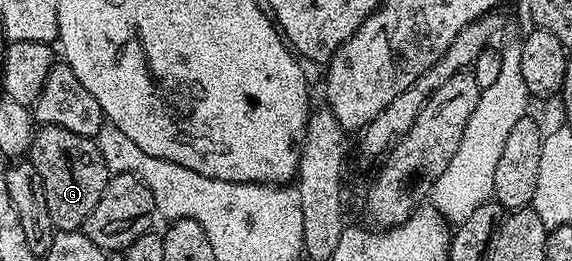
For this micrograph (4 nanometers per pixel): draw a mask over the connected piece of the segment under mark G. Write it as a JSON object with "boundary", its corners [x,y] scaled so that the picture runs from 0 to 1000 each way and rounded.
{"boundary":[[[72,483],[58,517],[47,605],[75,690],[84,824],[94,877],[103,889],[143,877],[194,678],[168,540],[101,483]]]}

